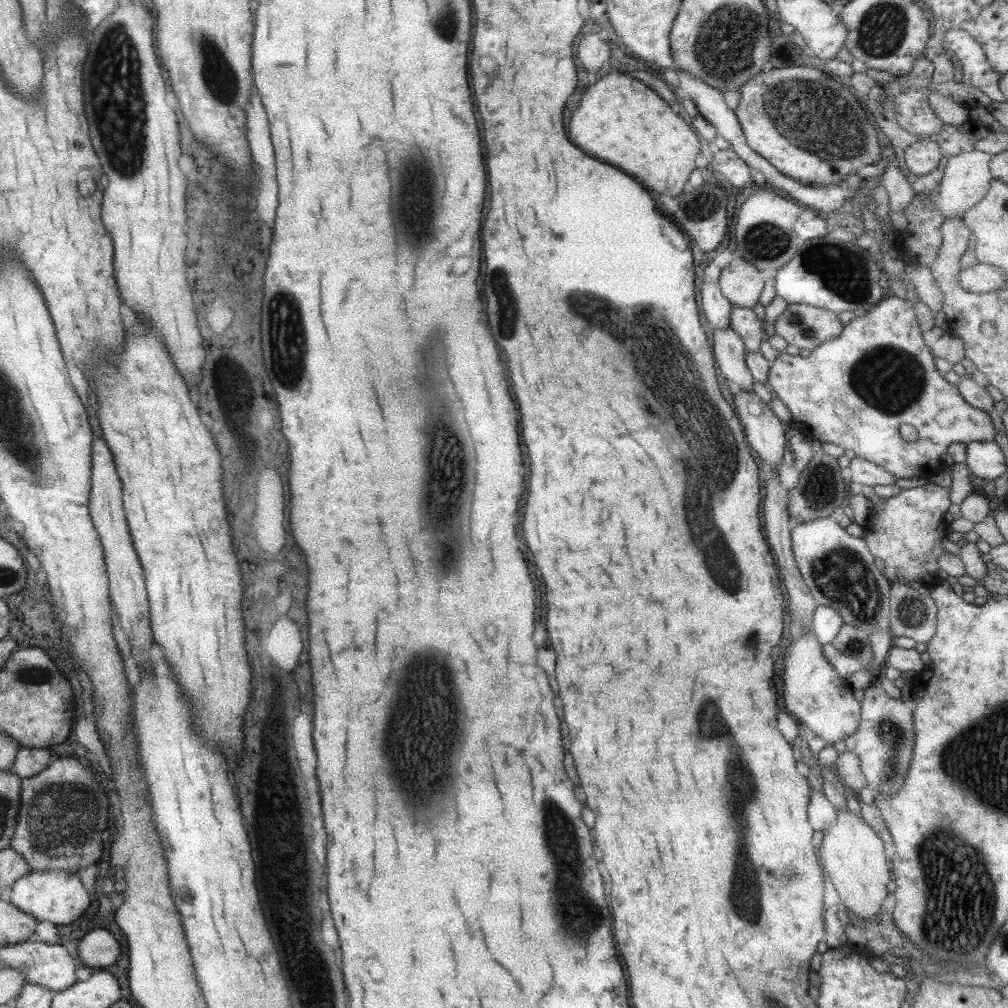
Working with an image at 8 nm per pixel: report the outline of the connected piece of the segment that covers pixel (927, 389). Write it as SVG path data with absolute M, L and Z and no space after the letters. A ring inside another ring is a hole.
M892 295L882 298L862 317L851 319L836 337L819 343L807 357L789 355L784 350L779 352L769 363L766 384L789 409L791 423L807 440L832 442L844 450L853 450L856 456L880 466L896 479L927 478L945 471L941 457L949 444L994 441L996 434L990 416L963 400L958 388L939 375L933 357L930 348L923 343L913 305L907 298ZM903 423L917 430L915 442L905 442L899 435L898 429Z

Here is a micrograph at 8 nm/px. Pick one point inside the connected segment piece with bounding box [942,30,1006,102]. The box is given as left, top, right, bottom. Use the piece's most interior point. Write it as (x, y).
(976, 71)

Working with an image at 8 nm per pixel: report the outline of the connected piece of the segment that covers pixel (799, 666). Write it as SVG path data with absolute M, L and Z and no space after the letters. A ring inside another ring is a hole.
M803 629L799 638L792 639L784 655L783 700L795 722L807 726L810 737L819 736L825 744L832 745L855 732L860 721L860 702L853 697L847 680L832 669L820 646L809 630Z

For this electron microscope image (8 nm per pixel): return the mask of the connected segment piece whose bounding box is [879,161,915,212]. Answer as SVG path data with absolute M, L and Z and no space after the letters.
M888 161L884 171L879 175L880 182L887 191L889 207L892 210L902 212L902 209L913 200L915 192L906 179L906 175L901 167L893 165L893 161Z

